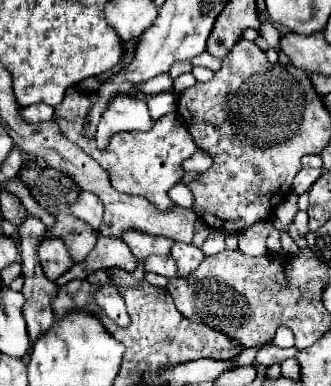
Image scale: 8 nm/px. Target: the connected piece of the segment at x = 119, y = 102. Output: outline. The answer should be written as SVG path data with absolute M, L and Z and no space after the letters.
M115 95L97 125L97 145L99 149L107 147L107 141L113 133L119 131L147 131L153 127L147 103L135 95Z

